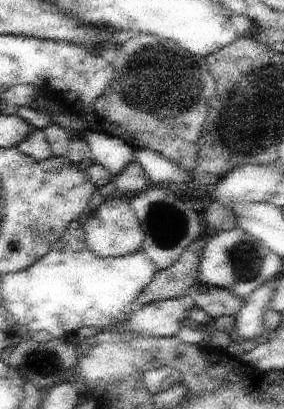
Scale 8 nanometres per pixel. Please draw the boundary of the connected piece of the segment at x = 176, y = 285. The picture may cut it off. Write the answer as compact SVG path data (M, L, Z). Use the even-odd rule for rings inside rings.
M206 232L194 241L171 267L158 270L136 303L143 306L161 300L183 297L190 287L199 284L200 255L206 245Z

